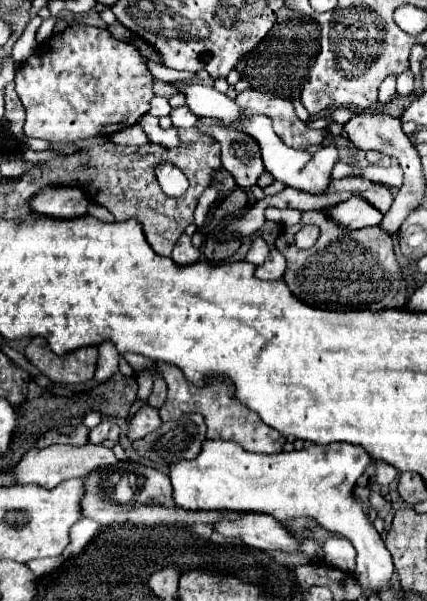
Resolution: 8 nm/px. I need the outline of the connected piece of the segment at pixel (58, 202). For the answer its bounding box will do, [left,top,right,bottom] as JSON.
[31,188,89,218]

